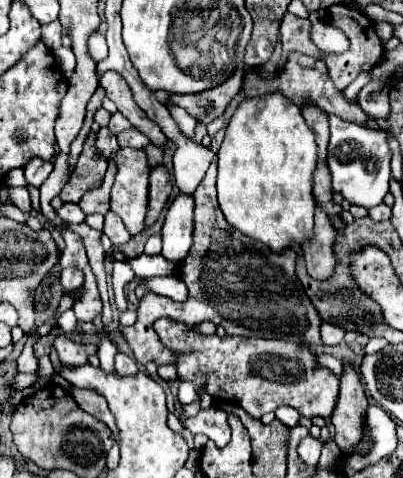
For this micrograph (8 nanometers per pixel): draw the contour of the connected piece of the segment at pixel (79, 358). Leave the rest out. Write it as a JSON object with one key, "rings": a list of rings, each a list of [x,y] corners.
{"rings":[[[58,336],[54,342],[54,348],[62,360],[64,366],[76,368],[76,366],[84,366],[88,363],[88,359],[92,352],[98,352],[98,346],[92,344],[76,344],[72,342],[68,336]]]}

